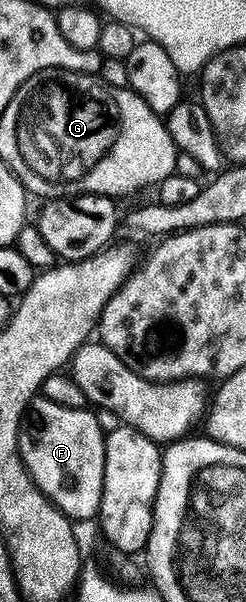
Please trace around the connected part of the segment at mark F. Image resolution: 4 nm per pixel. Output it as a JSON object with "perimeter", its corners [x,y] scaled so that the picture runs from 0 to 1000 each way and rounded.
{"perimeter":[[[183,661],[142,663],[73,721],[73,746],[146,807],[289,865],[366,864],[415,849],[431,726],[366,681],[293,681]]]}

